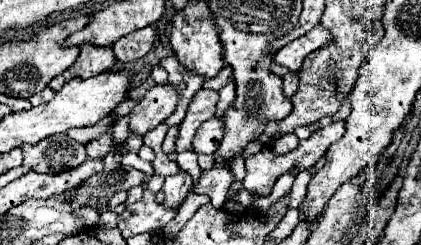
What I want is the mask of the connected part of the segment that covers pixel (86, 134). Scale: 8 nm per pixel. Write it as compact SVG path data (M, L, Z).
M107 116L107 118L103 118L99 124L95 124L95 126L91 126L91 128L73 128L71 132L67 132L73 140L77 140L77 142L81 142L81 144L87 144L87 142L91 142L91 140L95 140L95 136L99 136L99 134L103 134L103 130L109 130L109 124L111 124L111 118Z

